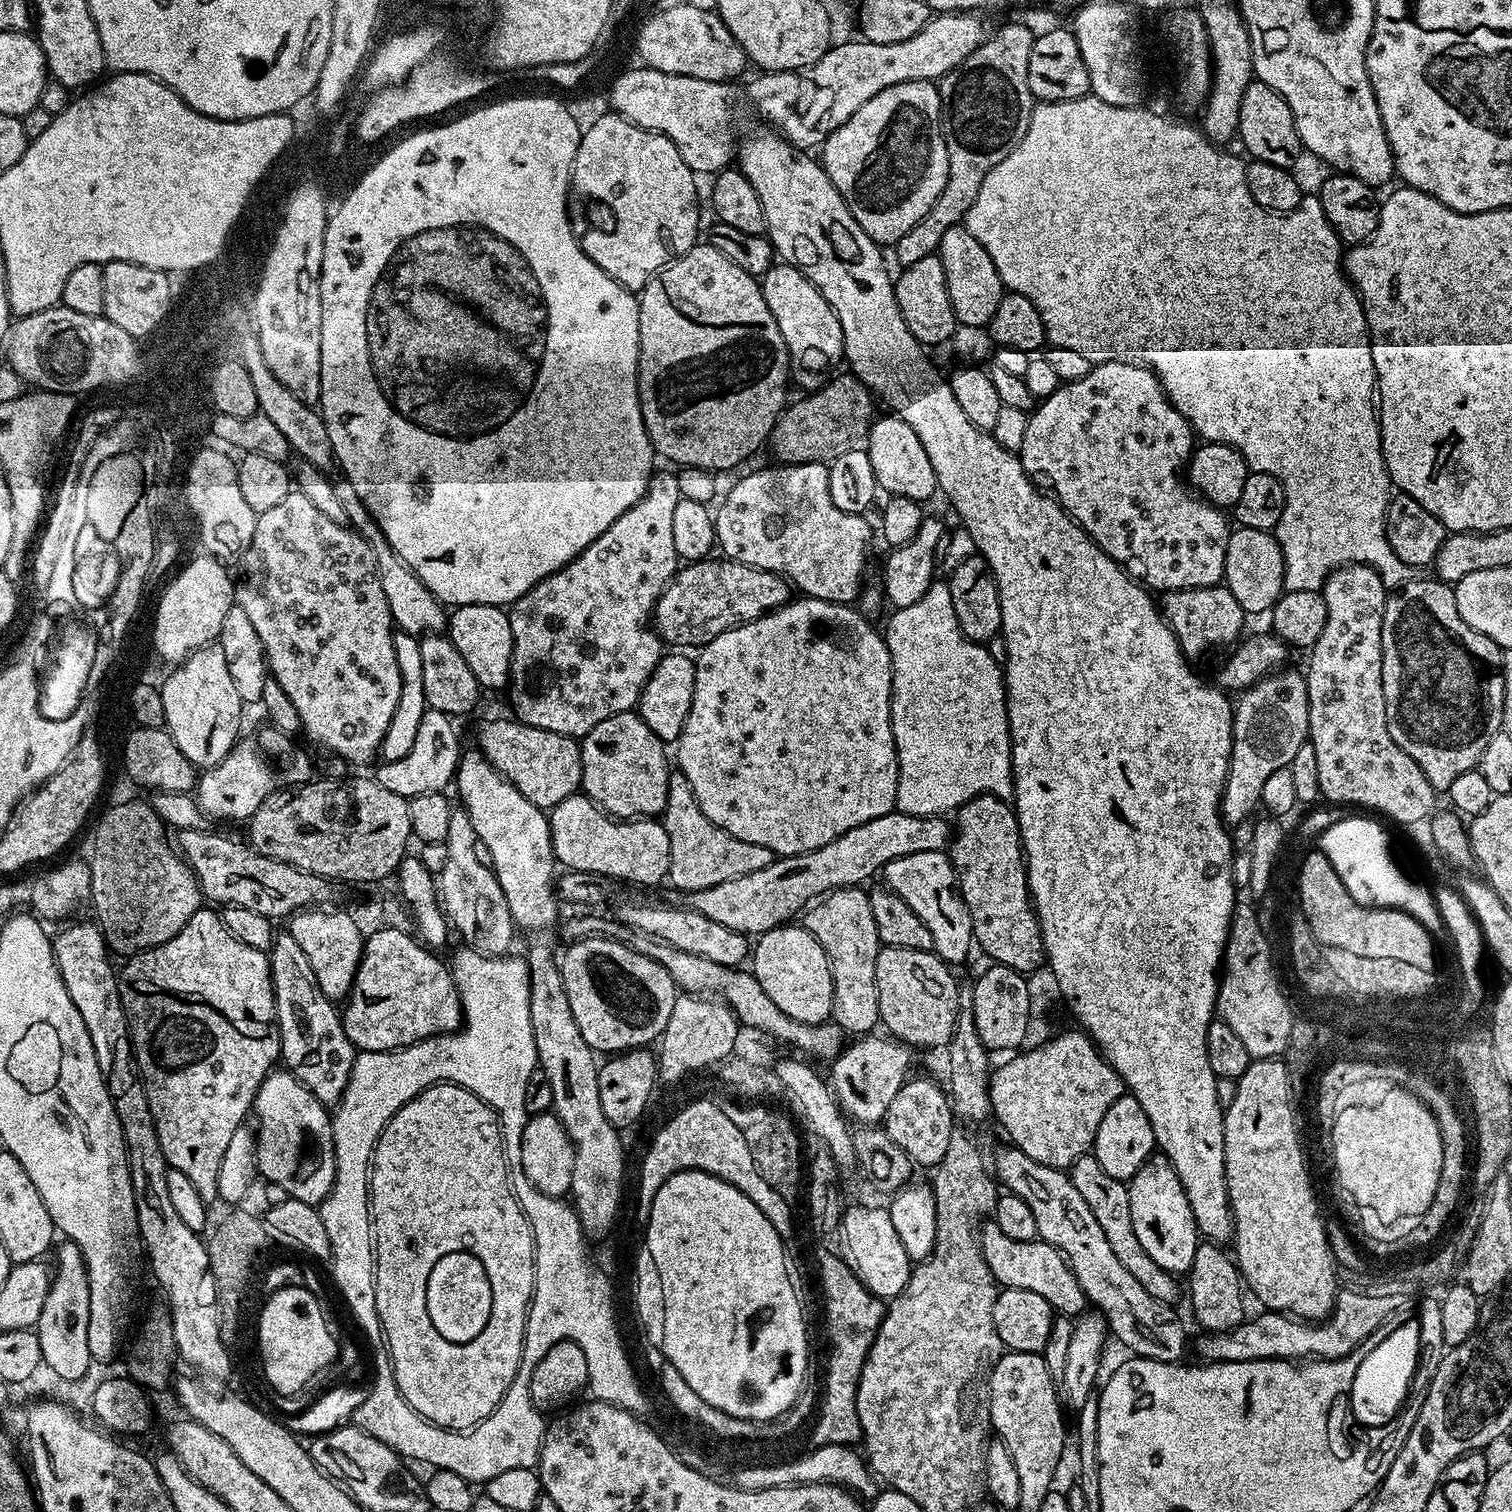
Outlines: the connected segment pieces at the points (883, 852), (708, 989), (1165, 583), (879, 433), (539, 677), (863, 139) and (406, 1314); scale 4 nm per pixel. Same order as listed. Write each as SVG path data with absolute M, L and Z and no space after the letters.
M891 811L846 830L834 842L826 842L813 852L797 856L773 859L770 866L754 870L742 878L730 878L718 886L706 890L681 893L672 890L666 896L667 903L679 905L681 900L698 914L706 914L713 922L719 922L729 930L738 930L749 938L759 938L764 933L787 925L791 916L799 917L817 898L823 898L835 888L854 888L863 885L872 875L879 873L894 858L906 858L906 854L930 854L943 852L954 835L951 823L944 816L915 816Z
M572 916L565 922L564 932L562 924L562 936L563 939L565 936L565 941L568 942L586 940L589 936L606 936L609 940L619 940L620 943L627 944L638 954L661 964L681 993L707 994L709 997L723 1000L745 1029L763 1032L773 1041L775 1041L774 1039L781 1040L782 1043L789 1044L790 1047L797 1048L800 1052L805 1052L805 1054L800 1053L805 1057L813 1056L813 1058L808 1057L813 1061L831 1062L840 1055L845 1047L846 1033L843 1028L839 1028L835 1022L822 1024L794 1022L794 1018L790 1018L790 1014L782 1014L782 1010L778 1010L778 1006L774 1006L774 1002L770 1002L770 998L766 998L756 977L743 967L722 966L718 962L710 962L710 958L698 958L698 954L686 954L686 950L678 950L674 946L655 940L652 936L635 932L633 928L628 928L615 918L607 920L604 916Z
M1111 360L1105 364L1092 367L1086 378L1078 378L1069 384L1061 383L1054 394L1039 401L1034 411L1029 415L1026 426L1026 438L1022 438L1022 446L1019 450L1022 466L1028 471L1029 476L1039 478L1045 476L1052 483L1051 491L1061 508L1080 525L1080 529L1107 554L1114 563L1119 564L1125 572L1134 580L1139 580L1145 588L1156 594L1163 594L1175 588L1201 588L1202 586L1214 586L1224 579L1224 563L1226 562L1226 546L1230 535L1228 520L1223 511L1216 505L1208 503L1201 498L1183 479L1176 480L1176 471L1187 465L1194 451L1194 433L1192 427L1182 418L1182 414L1168 400L1160 379L1150 369L1138 364L1123 364L1117 360Z
M887 414L881 418L873 419L872 426L868 430L866 437L866 451L870 458L870 466L874 466L874 478L876 479L877 489L883 490L888 496L905 496L914 498L921 502L928 502L932 495L937 495L938 485L934 466L930 466L930 458L926 458L926 449L922 447L922 442L918 442L918 434L902 422L902 418L895 414Z
M672 470L670 472L653 471L652 477L648 480L648 488L642 494L642 498L638 498L638 502L634 502L634 506L630 506L630 510L626 510L626 514L622 514L622 518L615 520L598 539L590 542L590 546L586 546L586 550L582 550L582 554L574 557L565 568L558 570L552 576L547 576L542 583L536 584L524 597L511 605L510 630L514 634L514 650L512 651L512 669L508 675L506 695L512 699L512 708L516 711L513 712L515 719L519 720L521 724L538 726L542 730L554 730L558 734L583 738L587 732L594 730L594 726L598 726L598 722L602 722L614 714L633 711L639 705L642 690L654 674L662 655L662 641L650 621L656 611L658 598L664 593L664 587L672 581L672 577L678 571L678 557L674 550L673 519L674 510L678 507L678 502L681 499L676 472Z
M919 80L918 82L898 82L894 86L886 86L886 90L882 90L878 94L874 94L874 98L870 98L870 102L862 102L862 106L858 106L858 110L854 110L854 114L842 126L838 126L838 130L831 132L827 136L822 145L822 163L824 173L830 178L830 182L834 182L834 186L838 190L838 194L842 194L842 198L846 202L846 206L850 210L850 214L854 214L854 218L862 226L862 230L866 230L866 234L874 243L881 246L894 246L902 238L902 234L906 234L906 230L914 230L914 226L918 226L918 222L922 222L922 218L930 210L930 206L934 206L934 202L938 198L938 194L942 194L942 190L946 186L946 178L948 177L948 151L946 150L946 142L944 141L944 131L940 128L940 90L933 81Z
M434 1084L427 1088L425 1092L420 1092L382 1130L382 1134L376 1143L376 1150L372 1154L372 1174L370 1177L370 1207L372 1210L372 1231L374 1233L374 1251L376 1253L376 1309L380 1319L380 1330L384 1334L384 1343L388 1349L388 1354L392 1358L392 1369L394 1378L398 1382L398 1390L406 1402L417 1414L423 1416L429 1424L436 1424L439 1428L449 1430L471 1430L476 1425L481 1424L489 1414L498 1406L500 1399L506 1394L506 1390L512 1387L512 1380L516 1376L516 1371L520 1365L520 1355L524 1345L524 1327L528 1321L528 1305L532 1302L532 1293L536 1291L536 1247L532 1231L528 1225L528 1219L524 1217L524 1212L520 1209L520 1203L516 1200L516 1195L512 1193L512 1186L508 1182L508 1161L504 1151L504 1139L500 1137L500 1124L496 1120L496 1113L492 1111L490 1105L479 1100L473 1092L466 1090L457 1084Z

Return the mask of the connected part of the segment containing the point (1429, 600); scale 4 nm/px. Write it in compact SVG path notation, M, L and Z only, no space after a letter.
M1413 578L1401 584L1385 599L1382 614L1382 694L1386 698L1386 726L1390 730L1390 738L1394 738L1394 742L1398 742L1398 746L1402 746L1402 750L1414 758L1418 770L1426 774L1432 788L1446 790L1462 774L1481 763L1486 746L1489 746L1496 732L1504 727L1504 652L1490 638L1486 638L1486 634L1478 634L1478 630L1462 620L1453 585L1439 578L1431 579Z

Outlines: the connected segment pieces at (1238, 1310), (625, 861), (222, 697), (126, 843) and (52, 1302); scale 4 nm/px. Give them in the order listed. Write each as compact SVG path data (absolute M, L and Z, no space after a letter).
M1216 1242L1197 1243L1192 1269L1186 1274L1188 1280L1188 1296L1192 1299L1192 1312L1201 1324L1205 1333L1229 1332L1232 1328L1244 1323L1245 1289L1236 1261L1231 1255L1223 1252Z
M577 794L558 802L547 813L552 852L561 869L569 872L589 872L608 877L609 881L625 880L628 884L664 884L670 870L670 837L666 834L663 823L656 818L637 818L621 820L603 812L589 796Z
M219 646L200 648L191 652L176 667L164 684L159 685L162 707L166 710L164 728L172 735L178 750L198 770L218 766L226 754L241 739L240 709L242 703L230 676L226 657Z
M132 800L129 804L120 804L117 808L112 808L104 816L104 821L96 828L96 845L92 848L92 856L90 855L90 863L92 866L92 895L90 897L90 905L96 911L95 919L98 921L100 930L104 934L104 941L113 953L124 952L123 954L135 954L146 948L153 948L156 944L166 942L170 938L174 938L174 934L178 934L178 930L182 930L182 926L186 926L186 922L193 916L200 907L202 907L202 893L200 884L196 880L196 876L192 873L192 867L186 863L179 851L164 837L166 825L160 820L158 814L152 808L151 803L144 802L139 804L138 801Z
M65 1239L60 1243L54 1248L56 1268L54 1264L46 1306L42 1306L42 1314L34 1331L38 1334L38 1342L42 1342L43 1367L49 1368L60 1380L80 1380L87 1374L88 1367L94 1364L90 1346L86 1342L86 1326L90 1326L88 1267L84 1265L84 1255L73 1240Z

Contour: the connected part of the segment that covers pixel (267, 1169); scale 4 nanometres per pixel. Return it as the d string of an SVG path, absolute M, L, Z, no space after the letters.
M273 1070L256 1092L254 1105L256 1167L267 1183L282 1186L298 1202L319 1206L330 1194L336 1177L336 1155L329 1109L292 1072Z

